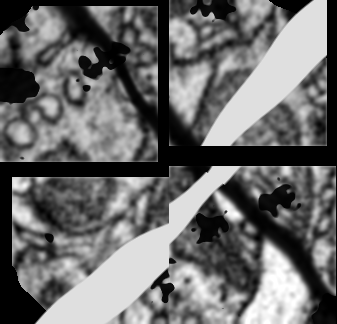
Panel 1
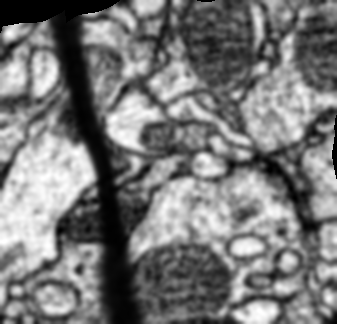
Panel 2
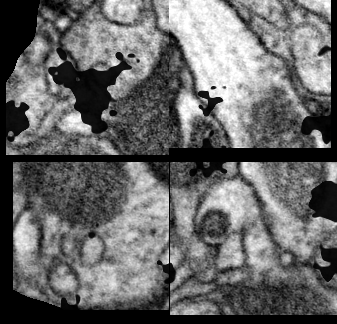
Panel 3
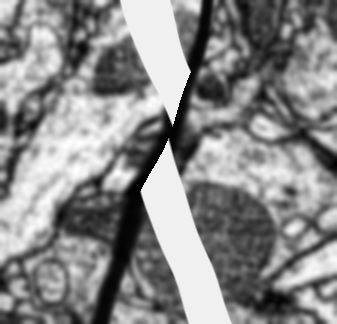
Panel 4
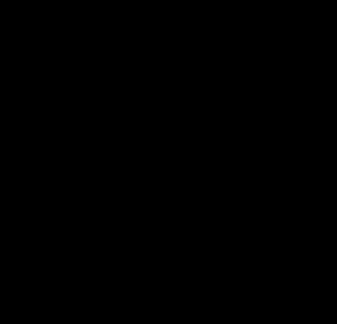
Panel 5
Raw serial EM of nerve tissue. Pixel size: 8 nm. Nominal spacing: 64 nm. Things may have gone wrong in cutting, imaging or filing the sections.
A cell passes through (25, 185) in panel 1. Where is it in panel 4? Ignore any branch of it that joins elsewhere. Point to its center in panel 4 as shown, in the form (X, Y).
(310, 269)

